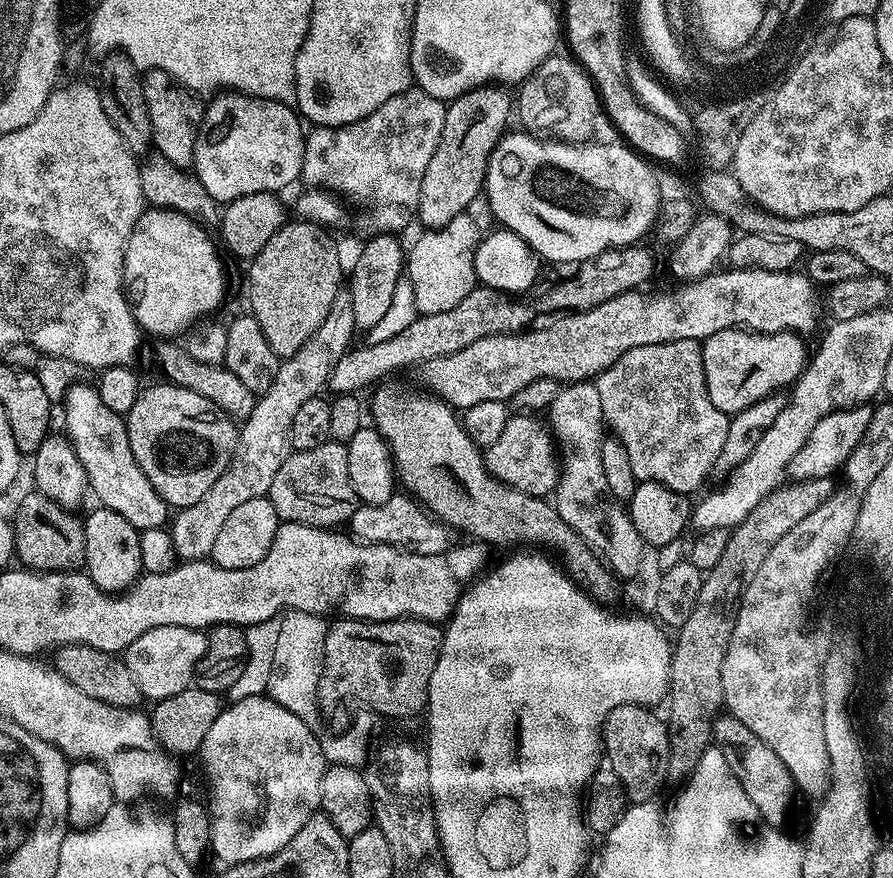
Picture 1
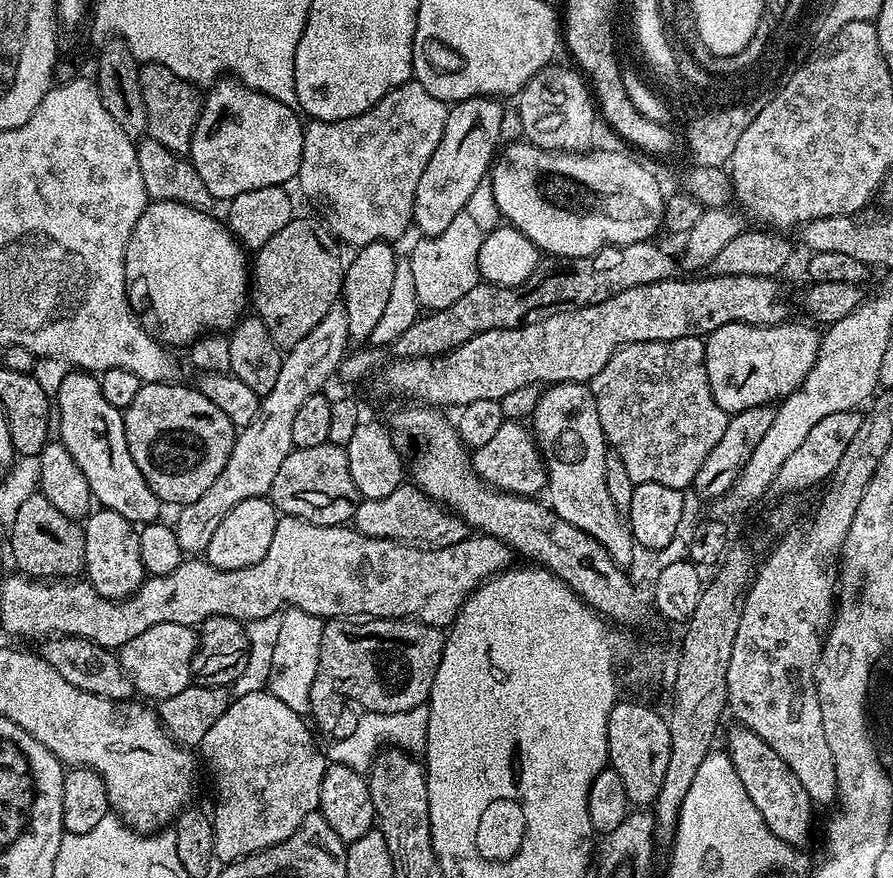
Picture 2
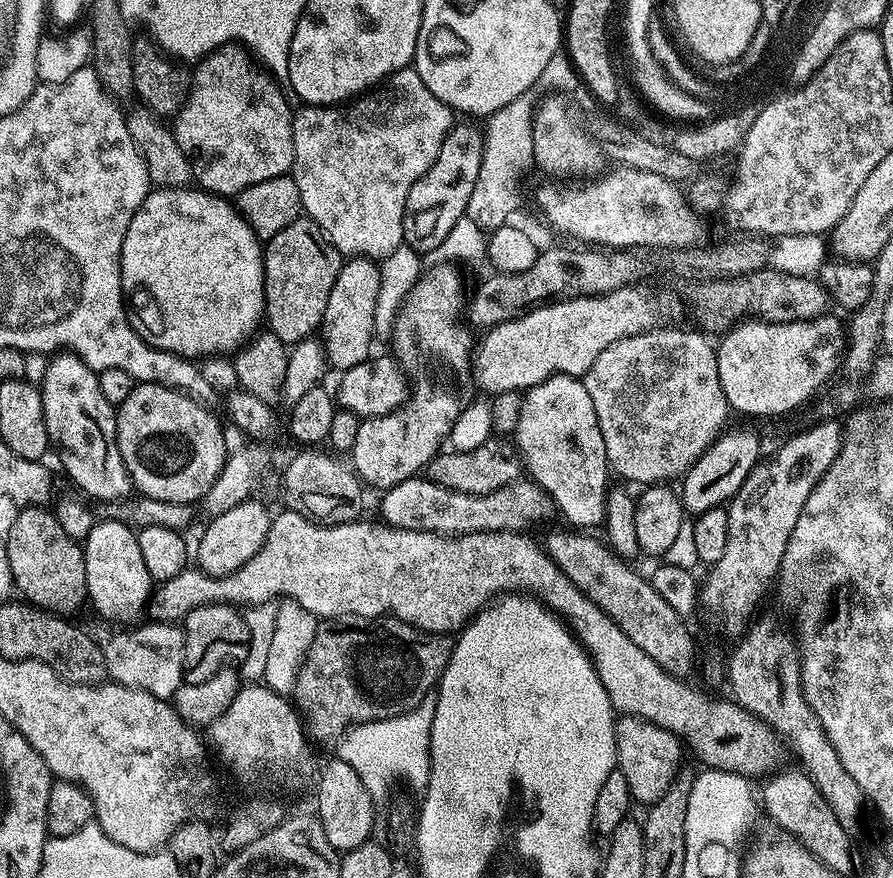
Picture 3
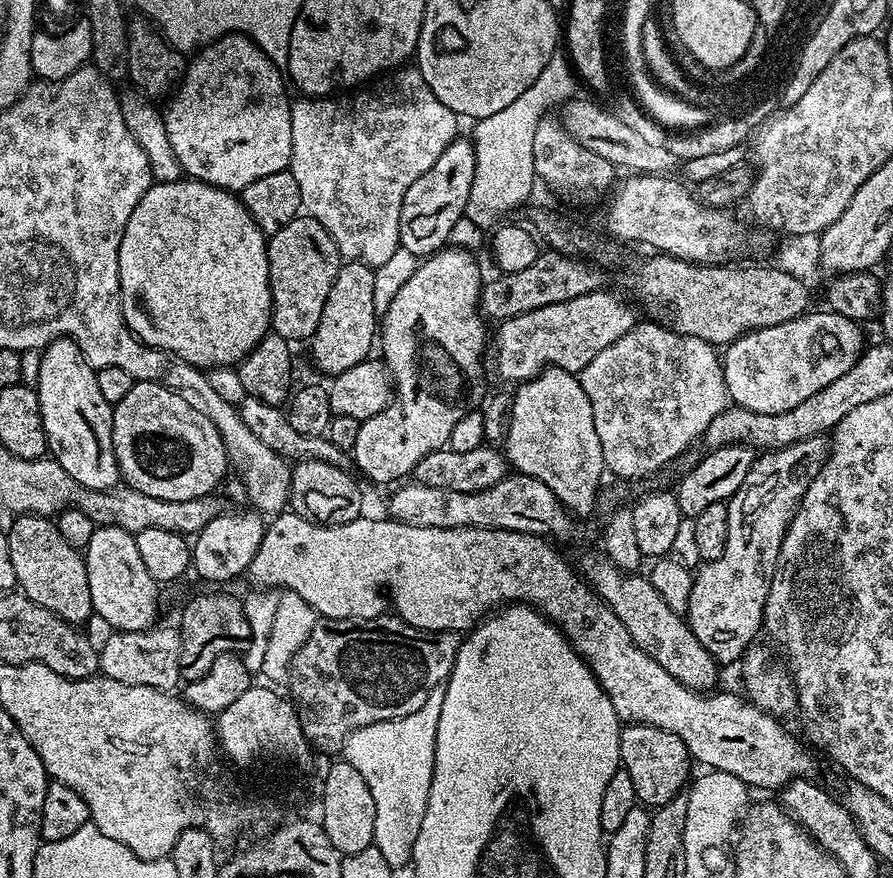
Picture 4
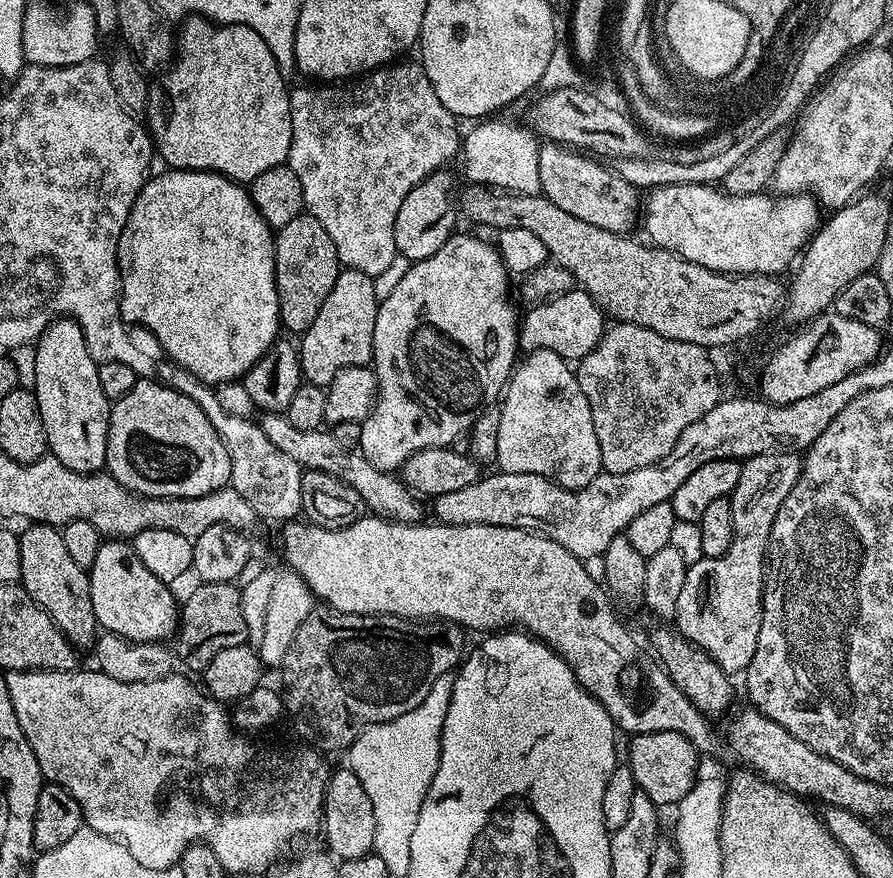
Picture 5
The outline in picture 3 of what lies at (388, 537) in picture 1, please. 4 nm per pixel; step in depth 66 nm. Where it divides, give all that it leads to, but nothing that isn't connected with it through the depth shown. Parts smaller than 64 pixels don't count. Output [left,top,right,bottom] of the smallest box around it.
[379,474,550,536]

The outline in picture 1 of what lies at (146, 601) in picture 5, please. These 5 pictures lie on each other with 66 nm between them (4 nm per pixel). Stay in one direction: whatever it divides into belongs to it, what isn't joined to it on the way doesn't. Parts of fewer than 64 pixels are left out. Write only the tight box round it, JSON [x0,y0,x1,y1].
[83,506,144,592]

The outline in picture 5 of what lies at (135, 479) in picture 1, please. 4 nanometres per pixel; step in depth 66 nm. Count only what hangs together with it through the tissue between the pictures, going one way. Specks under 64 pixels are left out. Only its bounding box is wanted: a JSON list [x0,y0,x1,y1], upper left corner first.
[34,318,110,474]

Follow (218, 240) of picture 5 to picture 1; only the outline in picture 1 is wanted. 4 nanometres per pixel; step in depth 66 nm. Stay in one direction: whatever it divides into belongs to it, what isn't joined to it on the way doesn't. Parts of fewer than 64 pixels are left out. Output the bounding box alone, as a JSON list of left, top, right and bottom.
[124,207,224,338]

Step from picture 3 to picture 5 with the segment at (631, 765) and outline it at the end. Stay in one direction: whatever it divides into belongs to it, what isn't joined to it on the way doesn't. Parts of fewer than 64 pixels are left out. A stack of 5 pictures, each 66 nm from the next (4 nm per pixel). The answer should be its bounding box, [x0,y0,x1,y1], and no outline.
[626,732,698,806]

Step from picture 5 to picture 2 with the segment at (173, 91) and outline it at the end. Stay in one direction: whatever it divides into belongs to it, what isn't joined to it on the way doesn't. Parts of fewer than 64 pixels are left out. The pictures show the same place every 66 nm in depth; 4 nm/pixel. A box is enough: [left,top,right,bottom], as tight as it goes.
[190,78,305,202]

